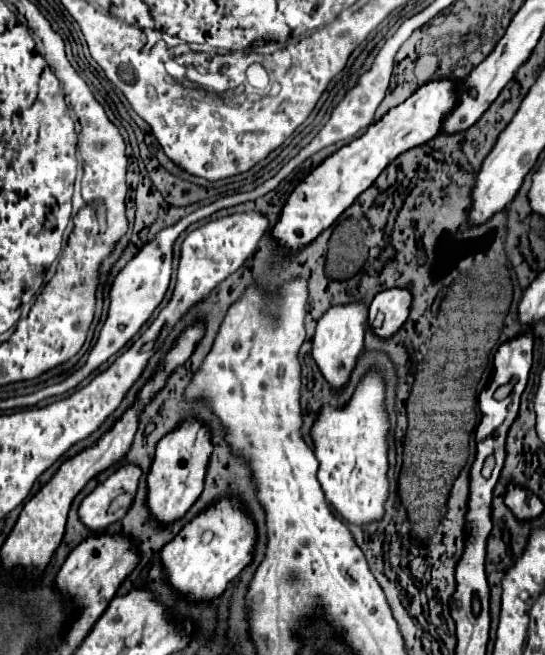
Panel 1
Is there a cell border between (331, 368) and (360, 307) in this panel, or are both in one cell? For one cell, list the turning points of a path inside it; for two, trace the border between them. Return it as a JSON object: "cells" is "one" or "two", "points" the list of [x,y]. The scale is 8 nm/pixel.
{"cells":"one","points":[[336,329]]}

